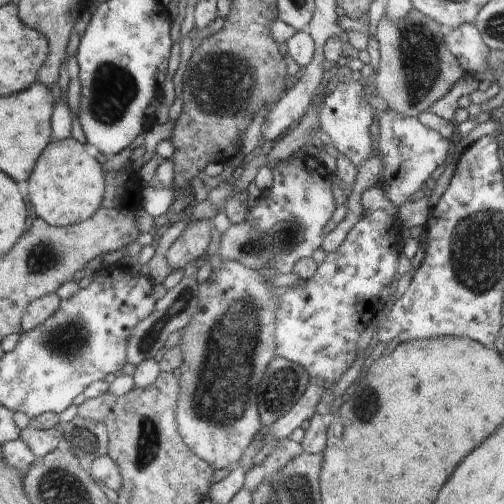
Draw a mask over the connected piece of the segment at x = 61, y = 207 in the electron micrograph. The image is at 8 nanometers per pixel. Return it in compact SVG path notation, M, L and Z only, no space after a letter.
M72 137L57 139L48 152L39 157L34 174L27 181L27 195L37 217L55 227L67 227L90 219L102 206L107 188L102 166Z

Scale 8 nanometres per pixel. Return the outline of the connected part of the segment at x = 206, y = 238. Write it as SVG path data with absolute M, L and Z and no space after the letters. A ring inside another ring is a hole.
M206 220L190 221L184 232L168 248L168 266L171 269L185 268L193 264L197 258L205 258L212 234L212 227Z

